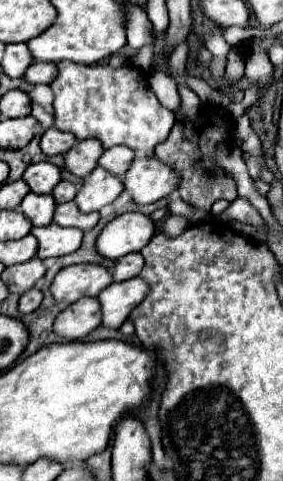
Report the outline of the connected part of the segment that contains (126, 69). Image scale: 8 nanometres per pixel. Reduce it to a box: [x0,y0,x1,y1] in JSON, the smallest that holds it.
[51,62,175,156]

